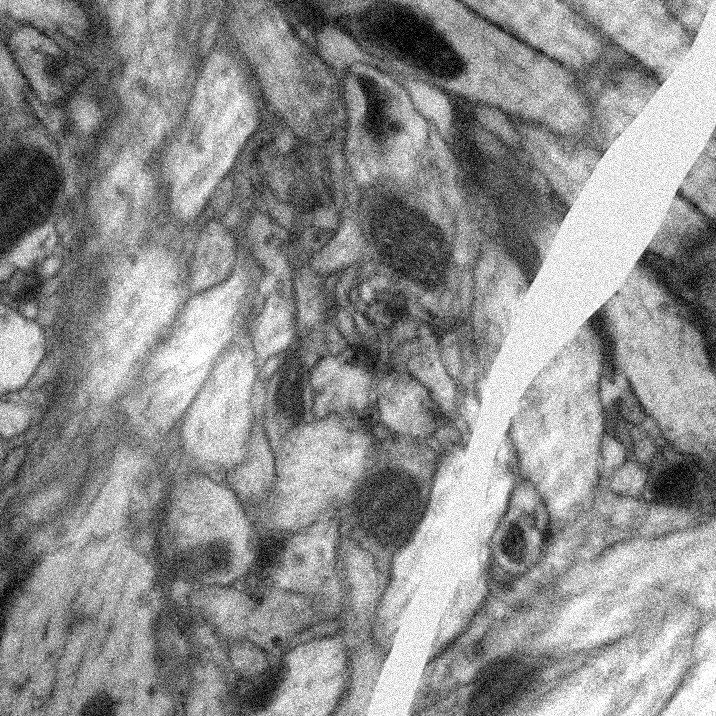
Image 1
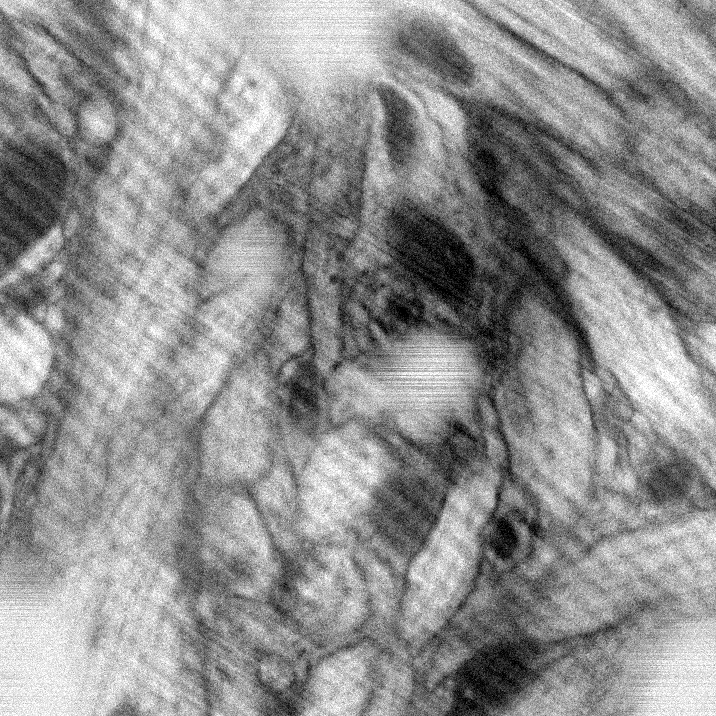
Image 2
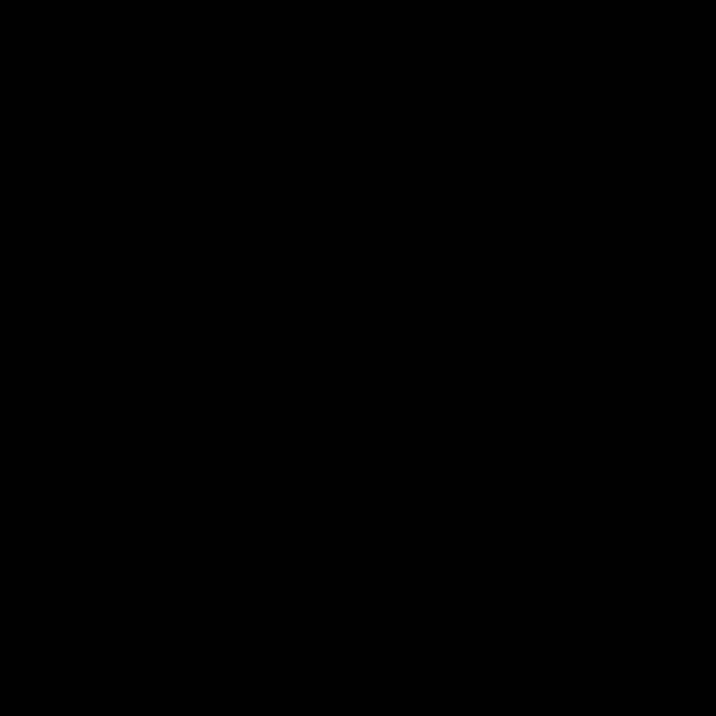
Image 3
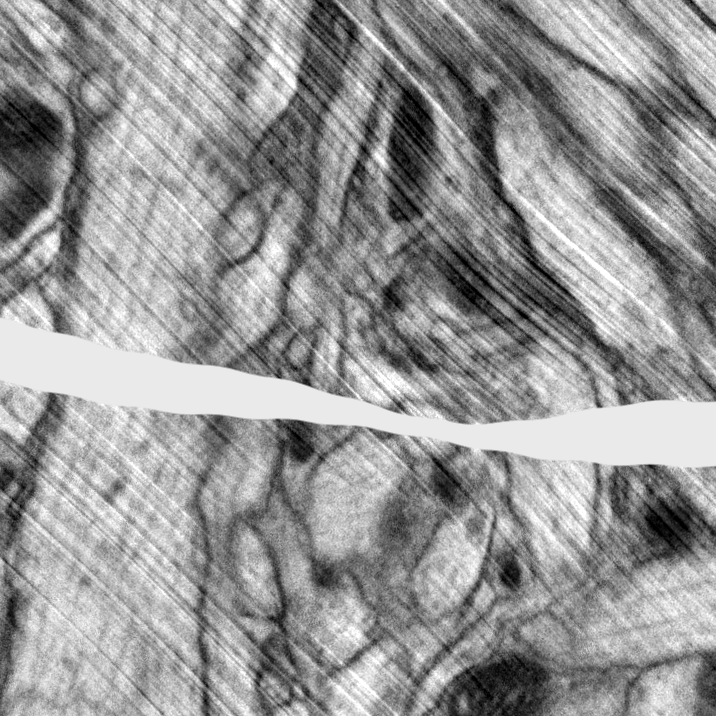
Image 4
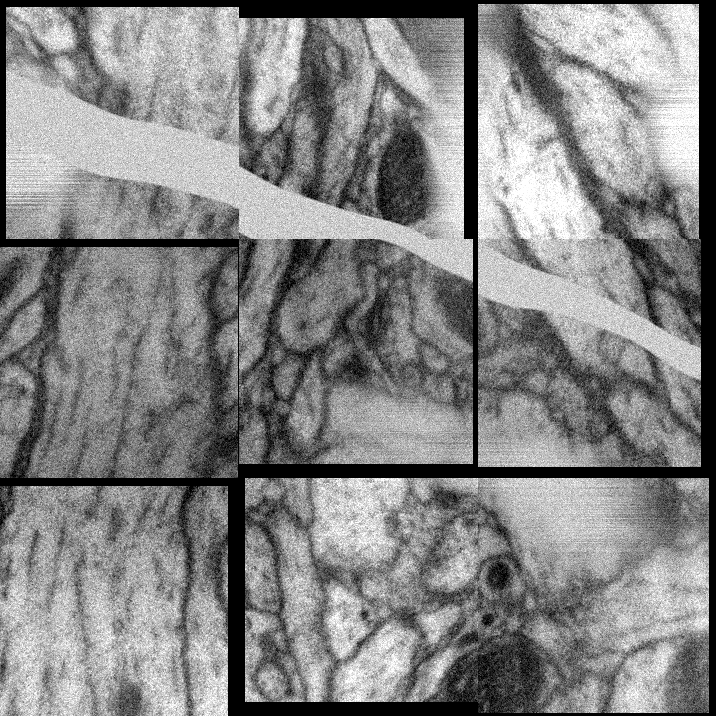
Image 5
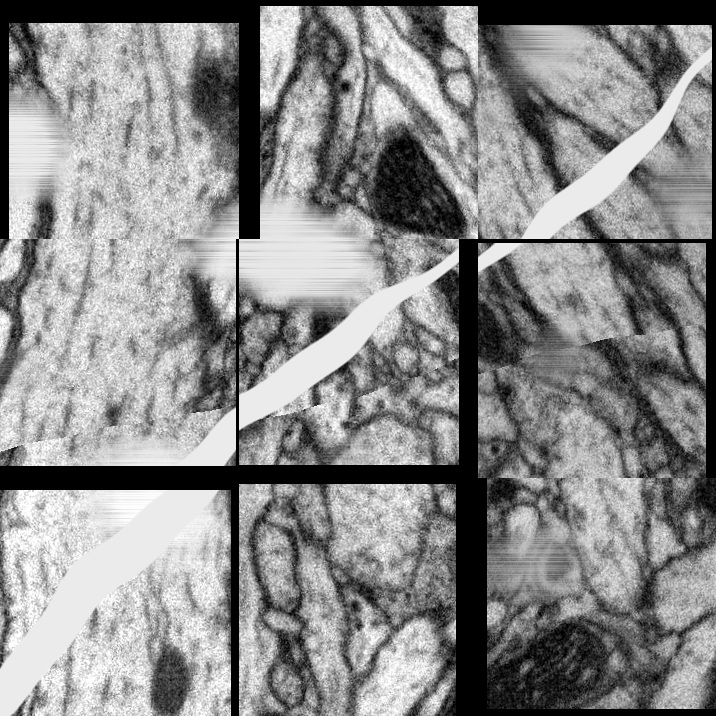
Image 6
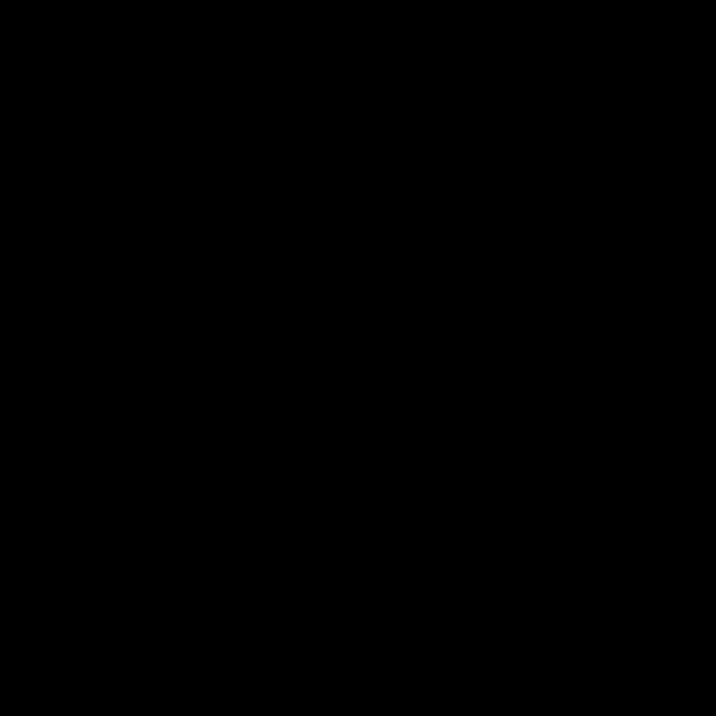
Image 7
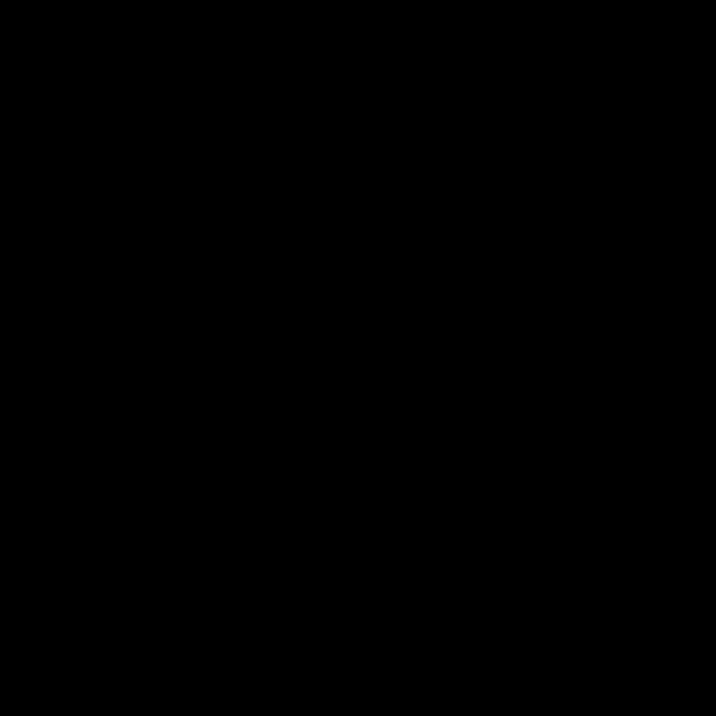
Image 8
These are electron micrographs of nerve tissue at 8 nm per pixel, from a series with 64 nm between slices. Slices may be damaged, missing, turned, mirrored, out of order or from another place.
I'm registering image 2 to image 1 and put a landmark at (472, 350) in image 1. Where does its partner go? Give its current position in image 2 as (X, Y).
(489, 359)

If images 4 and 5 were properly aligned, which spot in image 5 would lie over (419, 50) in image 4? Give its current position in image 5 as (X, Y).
(409, 77)

